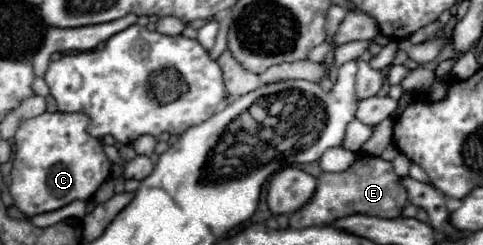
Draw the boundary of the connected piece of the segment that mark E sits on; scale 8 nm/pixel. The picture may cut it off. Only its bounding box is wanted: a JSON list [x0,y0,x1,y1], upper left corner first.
[290,153,408,229]

